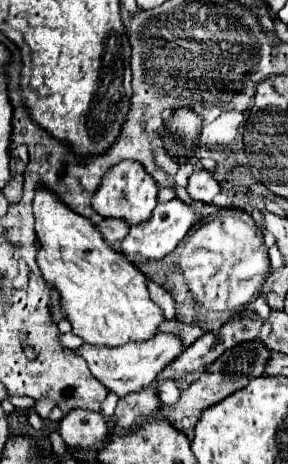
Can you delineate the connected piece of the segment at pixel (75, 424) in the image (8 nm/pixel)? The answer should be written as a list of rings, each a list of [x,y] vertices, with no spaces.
[[[72,409],[60,421],[60,435],[70,447],[102,445],[106,441],[108,425],[104,417],[86,409]]]

